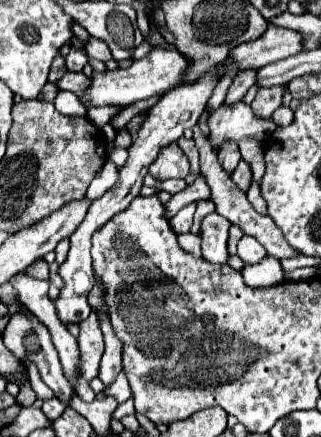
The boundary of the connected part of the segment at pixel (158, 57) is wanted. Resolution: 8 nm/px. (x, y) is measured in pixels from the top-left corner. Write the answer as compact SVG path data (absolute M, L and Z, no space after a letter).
M151 49L143 59L133 61L127 69L115 69L115 71L93 71L93 75L89 77L89 87L85 89L85 93L81 95L81 103L91 109L91 107L103 107L103 105L119 105L119 107L127 107L135 101L141 99L149 99L161 91L169 91L171 87L175 87L183 73L189 69L187 59L175 51L175 49Z

